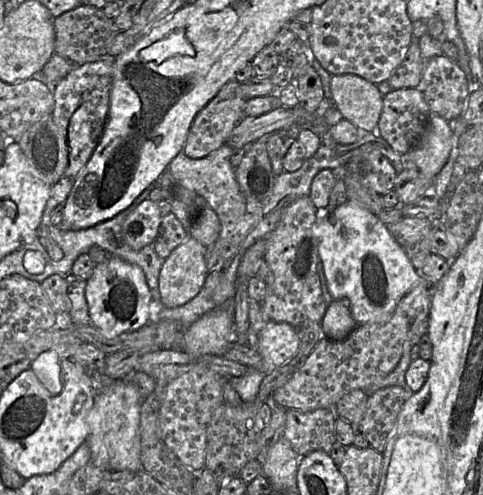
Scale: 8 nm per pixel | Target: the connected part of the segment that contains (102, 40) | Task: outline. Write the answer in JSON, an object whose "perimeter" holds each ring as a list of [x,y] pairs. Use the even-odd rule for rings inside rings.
{"perimeter":[[[80,5],[57,16],[54,19],[54,29],[54,53],[80,66],[103,60],[108,54],[109,44],[120,32],[113,19],[106,17],[102,10],[86,5]]]}

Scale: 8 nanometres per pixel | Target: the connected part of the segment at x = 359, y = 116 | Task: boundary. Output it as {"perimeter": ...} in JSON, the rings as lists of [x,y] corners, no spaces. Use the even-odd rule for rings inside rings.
{"perimeter":[[[354,74],[332,75],[330,92],[343,119],[367,132],[375,129],[383,98],[377,85]]]}

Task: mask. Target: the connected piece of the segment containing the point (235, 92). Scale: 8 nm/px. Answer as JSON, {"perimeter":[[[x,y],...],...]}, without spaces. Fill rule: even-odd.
{"perimeter":[[[227,82],[216,96],[195,116],[183,147],[184,154],[193,159],[207,156],[225,144],[234,127],[242,119],[247,100],[242,96],[241,83]]]}

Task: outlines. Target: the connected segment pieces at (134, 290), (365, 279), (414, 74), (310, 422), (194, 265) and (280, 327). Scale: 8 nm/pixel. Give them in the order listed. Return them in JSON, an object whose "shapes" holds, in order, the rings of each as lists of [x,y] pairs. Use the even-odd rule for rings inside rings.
{"shapes":[[[[111,256],[108,262],[96,264],[93,274],[86,281],[85,296],[91,324],[105,337],[114,338],[128,331],[136,331],[150,321],[152,296],[142,269],[119,257]]],[[[347,200],[312,226],[328,290],[334,300],[348,303],[358,325],[383,324],[399,301],[423,280],[388,228],[366,208]]],[[[413,41],[403,60],[388,79],[392,90],[417,88],[421,82],[425,64],[426,61],[422,57],[418,41]]],[[[287,409],[282,439],[287,440],[295,453],[303,457],[313,451],[329,453],[336,443],[336,414],[329,409],[303,412]]],[[[188,237],[164,260],[159,275],[161,306],[183,306],[199,293],[208,274],[205,253],[206,247]]],[[[270,321],[258,335],[257,352],[264,361],[264,374],[293,359],[300,346],[297,328]]]]}

